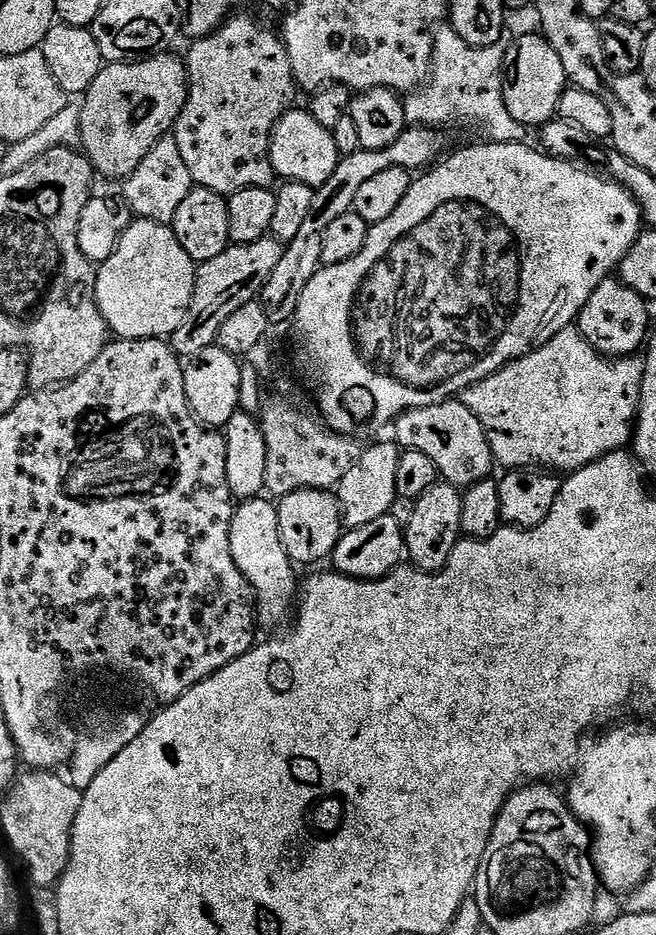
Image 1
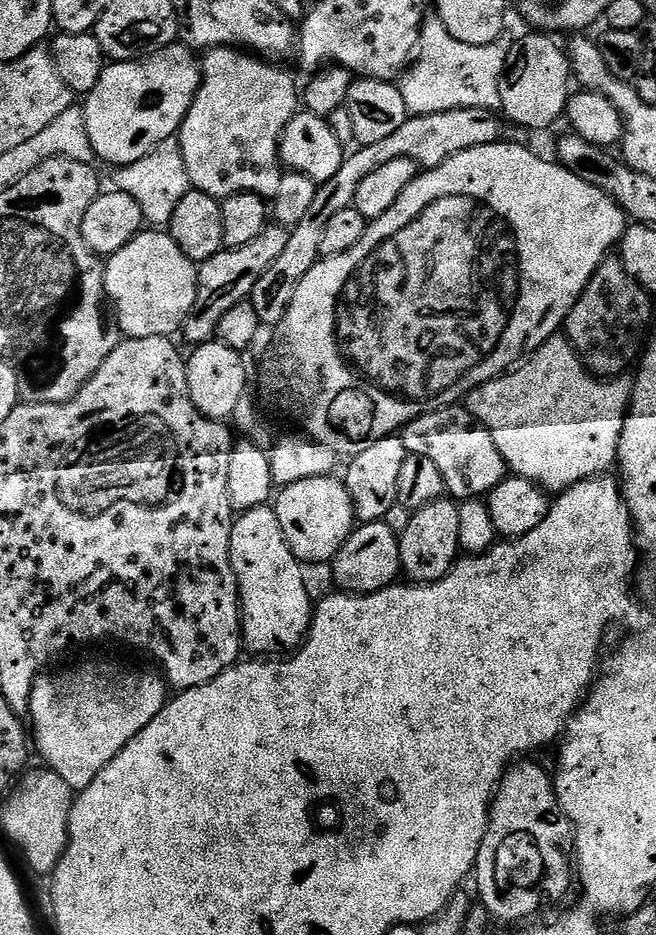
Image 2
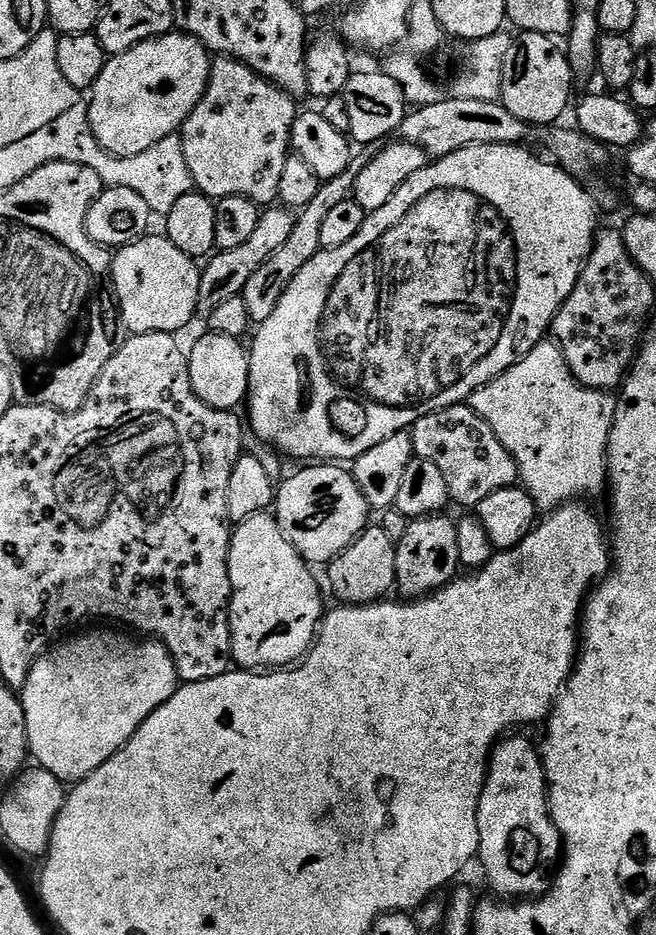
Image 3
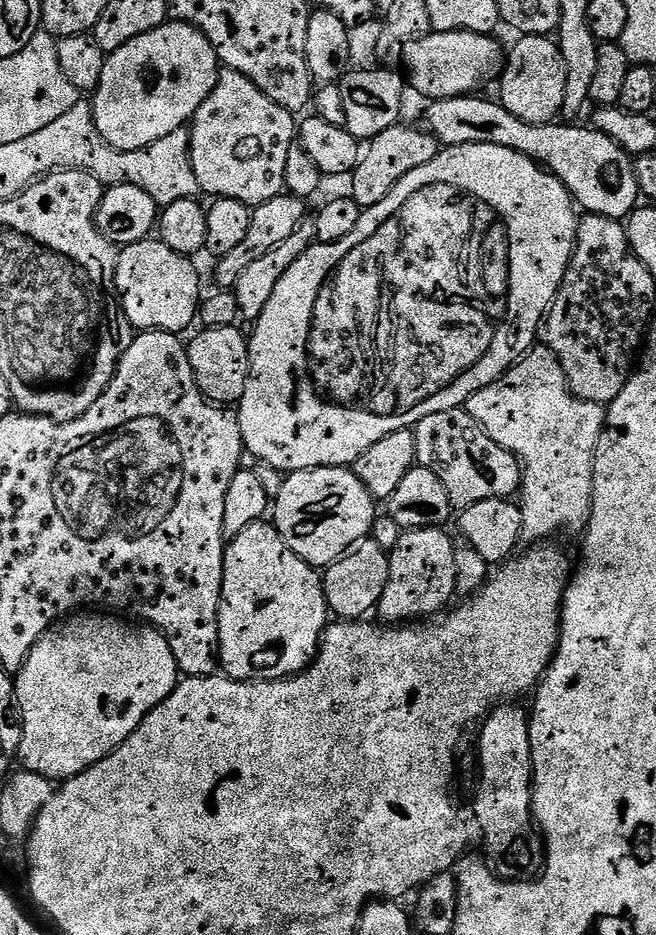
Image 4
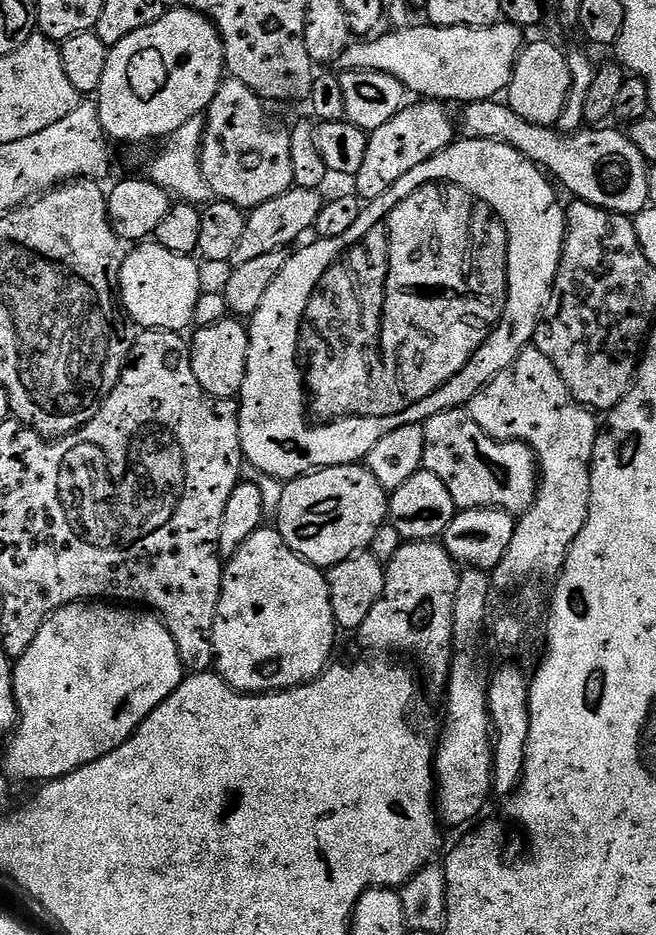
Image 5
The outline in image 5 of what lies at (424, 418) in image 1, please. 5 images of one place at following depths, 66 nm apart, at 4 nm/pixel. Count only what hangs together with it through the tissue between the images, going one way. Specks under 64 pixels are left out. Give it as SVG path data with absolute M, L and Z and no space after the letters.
M451 408L439 412L423 421L424 426L424 462L423 467L429 472L438 474L442 482L446 482L446 490L450 490L450 498L454 498L457 509L466 508L502 508L513 514L523 514L534 502L538 487L538 461L536 453L526 444L518 440L496 440L487 436L469 416L467 411Z

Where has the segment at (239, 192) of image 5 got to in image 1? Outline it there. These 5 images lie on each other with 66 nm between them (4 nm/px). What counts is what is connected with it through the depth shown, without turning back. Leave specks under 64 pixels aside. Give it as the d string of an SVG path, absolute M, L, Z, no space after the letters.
M233 14L209 36L203 36L201 40L192 40L189 43L188 56L186 55L186 67L188 69L188 97L184 103L184 109L179 118L176 119L174 135L178 142L178 151L182 153L182 159L186 162L186 170L190 170L193 185L214 190L222 197L229 197L233 192L246 190L247 188L272 188L274 173L272 163L268 157L268 147L272 145L272 131L276 128L276 123L283 118L285 112L293 107L292 99L298 93L296 76L290 66L290 58L286 54L286 46L279 35L276 36L268 28L263 28L256 20L251 20L248 16Z

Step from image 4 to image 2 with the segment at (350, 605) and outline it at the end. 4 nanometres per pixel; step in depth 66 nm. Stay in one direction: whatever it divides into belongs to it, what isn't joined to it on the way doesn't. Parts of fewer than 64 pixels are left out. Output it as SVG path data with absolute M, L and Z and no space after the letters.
M370 520L353 527L352 532L342 542L338 554L330 561L332 576L336 579L336 588L341 592L351 592L364 596L368 592L377 592L397 583L400 570L400 538L397 532L390 530L383 520Z

